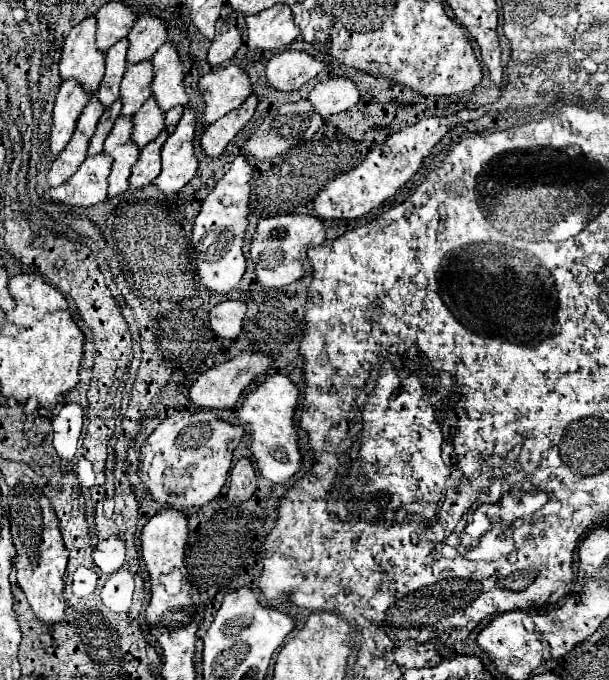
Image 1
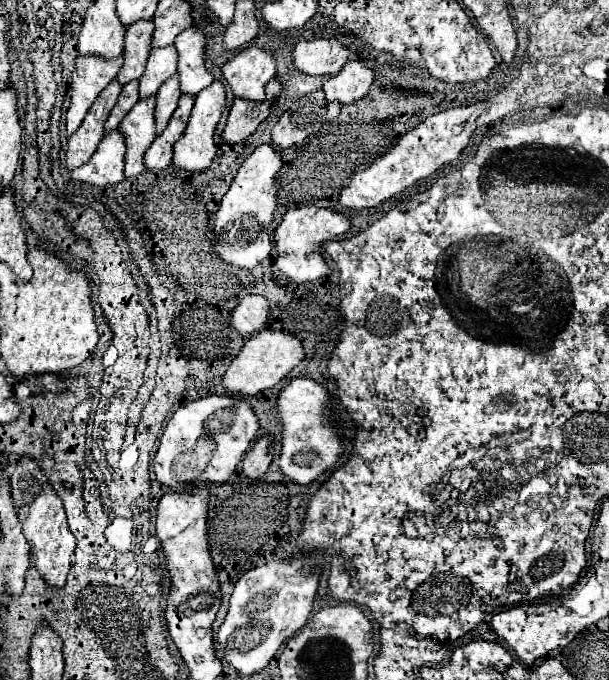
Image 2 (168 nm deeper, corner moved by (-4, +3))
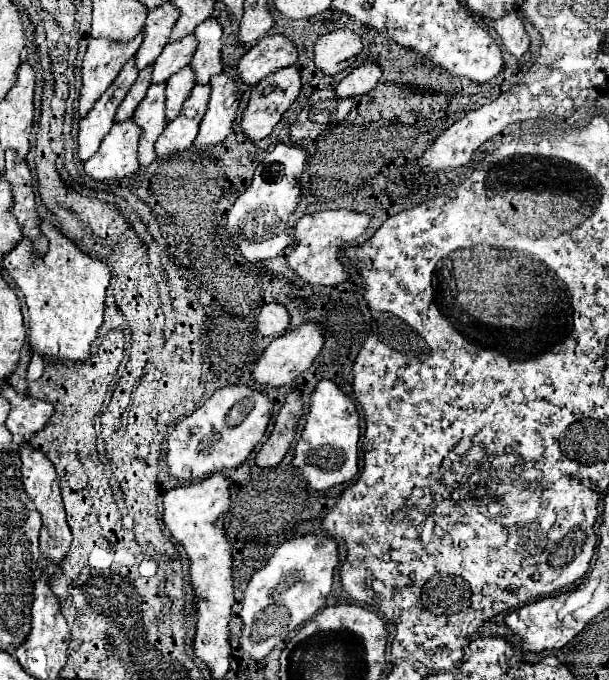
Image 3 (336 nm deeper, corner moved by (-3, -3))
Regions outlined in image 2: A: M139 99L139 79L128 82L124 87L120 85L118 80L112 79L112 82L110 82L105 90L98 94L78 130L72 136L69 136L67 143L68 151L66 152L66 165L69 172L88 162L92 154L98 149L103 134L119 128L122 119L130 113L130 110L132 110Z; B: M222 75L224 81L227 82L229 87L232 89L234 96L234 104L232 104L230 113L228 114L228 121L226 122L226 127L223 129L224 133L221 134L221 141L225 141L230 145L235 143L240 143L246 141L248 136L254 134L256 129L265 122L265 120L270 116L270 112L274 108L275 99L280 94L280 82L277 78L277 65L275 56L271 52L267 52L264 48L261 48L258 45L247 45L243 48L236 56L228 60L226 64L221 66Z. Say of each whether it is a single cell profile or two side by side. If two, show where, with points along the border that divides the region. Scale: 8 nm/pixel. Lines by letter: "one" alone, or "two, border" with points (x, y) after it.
A: two, border (122, 87), (105, 119), (104, 132)
B: two, border (276, 77), (272, 77), (265, 84), (265, 97), (261, 100), (236, 97)

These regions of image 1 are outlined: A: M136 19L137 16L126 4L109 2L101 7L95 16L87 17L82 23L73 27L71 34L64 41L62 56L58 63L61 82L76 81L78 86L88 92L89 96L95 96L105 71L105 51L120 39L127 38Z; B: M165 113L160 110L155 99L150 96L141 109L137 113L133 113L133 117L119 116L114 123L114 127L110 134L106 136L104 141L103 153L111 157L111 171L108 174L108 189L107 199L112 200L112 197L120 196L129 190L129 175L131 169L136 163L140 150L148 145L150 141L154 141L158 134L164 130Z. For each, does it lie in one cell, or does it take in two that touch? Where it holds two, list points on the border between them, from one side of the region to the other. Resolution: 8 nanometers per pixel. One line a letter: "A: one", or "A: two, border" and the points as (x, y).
A: two, border (95, 16), (94, 45), (104, 53)
B: two, border (132, 117), (130, 138), (139, 150)

